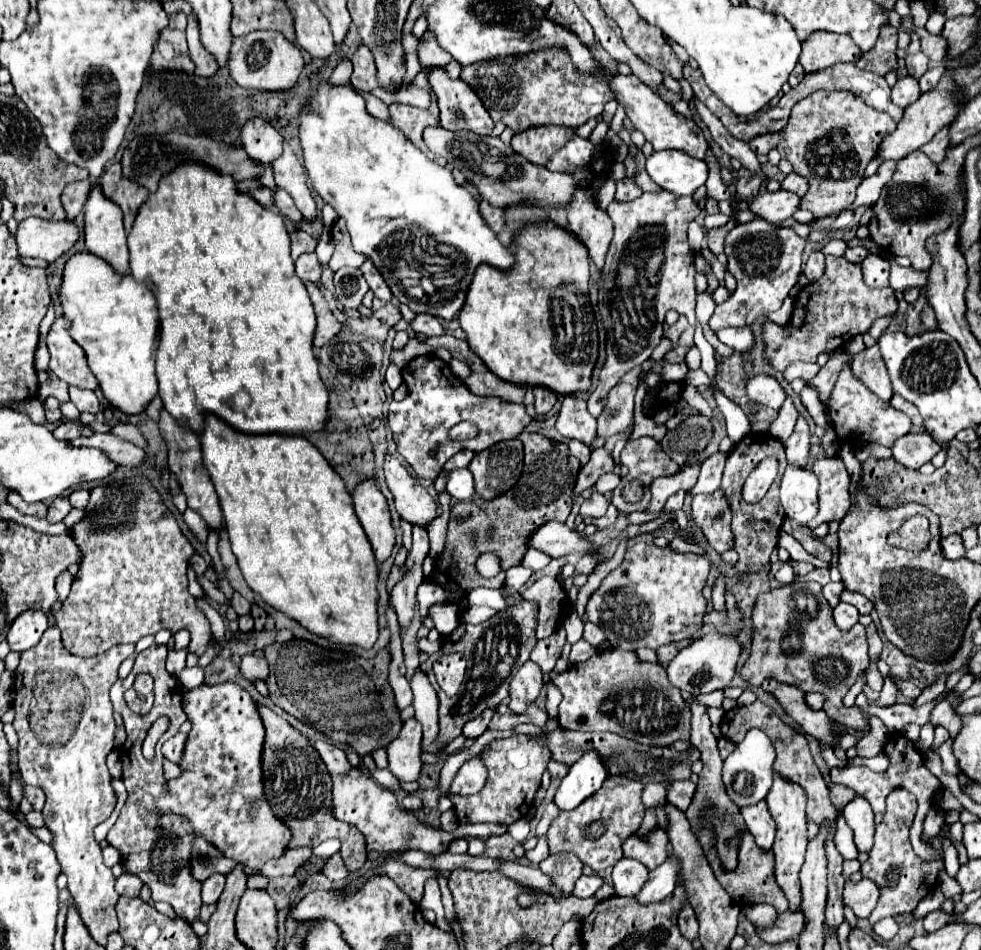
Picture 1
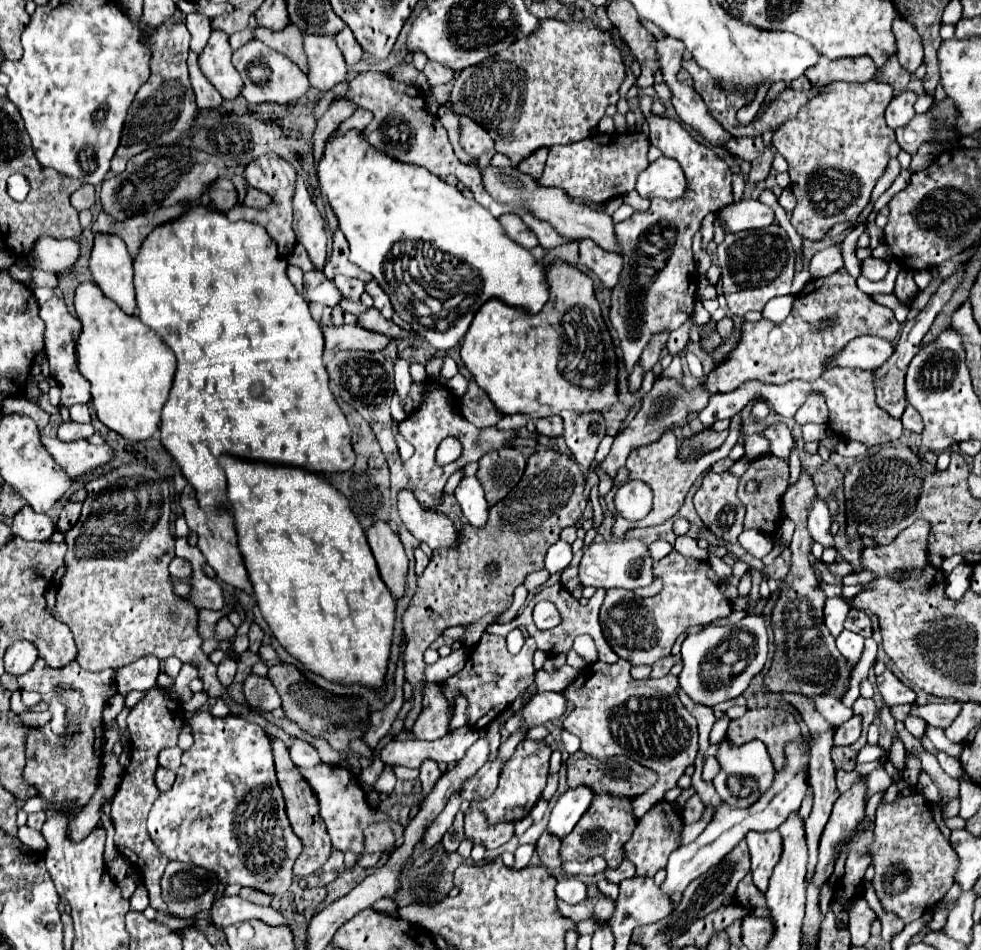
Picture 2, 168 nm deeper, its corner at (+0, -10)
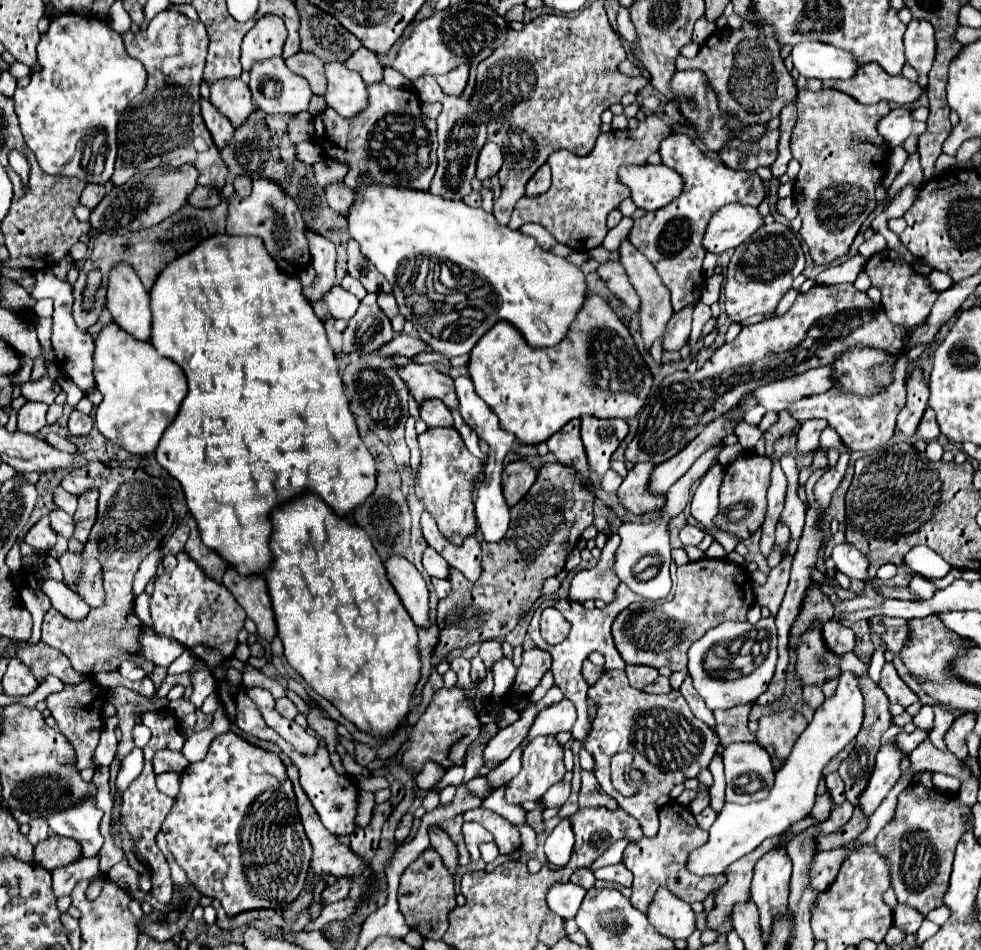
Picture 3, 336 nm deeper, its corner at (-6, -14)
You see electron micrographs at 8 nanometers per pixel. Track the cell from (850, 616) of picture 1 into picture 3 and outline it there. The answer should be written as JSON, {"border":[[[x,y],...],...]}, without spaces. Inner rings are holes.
{"border":[[[843,672],[835,694],[827,698],[819,706],[819,710],[815,710],[811,724],[795,742],[795,748],[787,758],[787,764],[777,772],[775,786],[771,788],[769,796],[765,800],[741,806],[727,802],[709,830],[709,842],[691,852],[687,868],[697,876],[723,874],[729,864],[755,850],[765,838],[779,836],[791,824],[805,818],[815,804],[815,792],[821,778],[821,770],[837,752],[841,752],[857,736],[861,722],[863,722],[863,696],[857,686],[857,674]]]}

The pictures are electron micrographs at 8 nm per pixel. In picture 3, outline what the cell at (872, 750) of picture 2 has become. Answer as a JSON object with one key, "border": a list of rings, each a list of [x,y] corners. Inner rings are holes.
{"border":[[[915,728],[915,732],[911,732],[911,734],[907,734],[907,732],[901,732],[895,740],[897,740],[897,744],[909,754],[909,752],[913,752],[923,740],[927,740],[929,738],[929,732],[927,730],[921,730],[921,728]]]}

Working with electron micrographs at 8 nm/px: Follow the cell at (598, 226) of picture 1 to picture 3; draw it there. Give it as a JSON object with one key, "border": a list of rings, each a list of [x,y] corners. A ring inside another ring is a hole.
{"border":[[[615,262],[601,264],[597,274],[625,306],[629,306],[633,312],[639,312],[639,296],[627,278],[627,272],[623,272],[621,264],[615,264]]]}

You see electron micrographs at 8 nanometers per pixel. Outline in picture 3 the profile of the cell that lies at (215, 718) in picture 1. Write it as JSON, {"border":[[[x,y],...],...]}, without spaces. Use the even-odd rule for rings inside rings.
{"border":[[[233,732],[213,738],[207,756],[187,766],[181,774],[181,790],[175,804],[163,822],[167,846],[177,864],[185,870],[191,884],[201,892],[221,902],[227,916],[259,908],[289,906],[303,890],[309,862],[311,844],[299,820],[293,784],[277,754],[261,750]]]}

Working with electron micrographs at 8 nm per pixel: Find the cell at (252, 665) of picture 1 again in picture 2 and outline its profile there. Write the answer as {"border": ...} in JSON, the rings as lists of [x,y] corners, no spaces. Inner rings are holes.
{"border":[[[249,674],[243,680],[243,696],[245,696],[247,704],[251,704],[253,708],[259,708],[263,712],[269,712],[269,710],[281,706],[279,694],[277,694],[275,686],[271,684],[271,680],[257,676],[257,674]]]}

